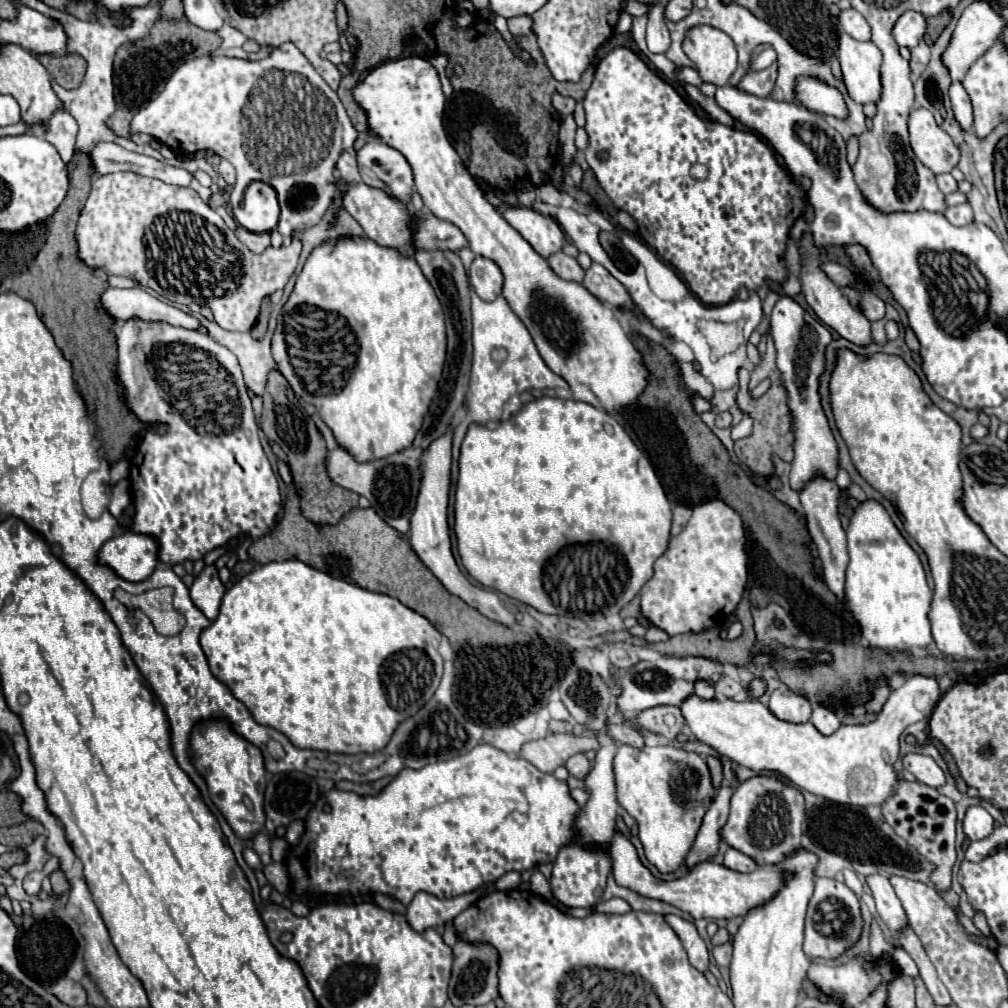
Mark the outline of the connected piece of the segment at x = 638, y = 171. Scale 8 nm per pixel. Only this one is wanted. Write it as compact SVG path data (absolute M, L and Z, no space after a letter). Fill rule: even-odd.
M628 47L612 49L598 63L594 81L584 97L584 109L584 129L588 133L584 155L600 187L618 209L634 217L644 243L684 277L690 291L704 305L724 305L732 301L740 287L754 291L766 279L786 279L786 237L804 209L804 193L788 179L772 149L758 135L736 131L716 121L708 121L706 129L706 123L678 91ZM694 163L708 167L706 179L690 177Z

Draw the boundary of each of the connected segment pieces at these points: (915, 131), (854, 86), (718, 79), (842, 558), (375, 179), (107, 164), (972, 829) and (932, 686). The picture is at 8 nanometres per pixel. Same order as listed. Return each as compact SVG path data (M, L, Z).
M912 109L908 119L910 145L916 157L934 173L950 173L960 159L960 151L946 131L942 131L928 109Z
M842 35L838 57L850 97L862 105L878 103L878 95L882 95L882 53L878 47L872 41L856 41L850 35Z
M690 27L682 49L696 65L702 81L714 83L716 87L726 85L736 69L736 47L732 39L716 27Z
M816 475L806 483L800 491L800 503L804 507L804 515L808 521L808 531L812 535L812 541L818 547L822 569L824 569L824 581L830 587L830 591L838 597L838 601L844 599L844 571L848 565L848 553L846 553L846 533L838 519L838 495L840 489L834 481L822 479L822 475Z
M368 141L358 151L358 169L362 183L382 187L388 195L398 197L402 203L410 201L414 189L412 169L400 151L380 141Z
M96 143L90 151L90 165L92 171L96 175L106 175L106 173L114 173L114 171L134 171L146 177L156 177L162 179L164 183L170 185L180 185L180 187L188 187L192 181L192 173L180 167L170 167L164 165L152 157L140 155L140 153L132 153L122 149L116 143Z
M974 805L966 811L964 817L964 833L970 841L980 841L990 837L994 831L994 819L990 817L990 813L986 809L982 809L980 805Z
M910 675L896 691L890 693L890 699L876 721L868 725L842 725L828 737L820 735L810 721L788 723L778 719L758 699L738 703L734 699L706 701L698 695L690 695L682 701L680 711L690 733L722 757L756 773L778 771L794 785L828 801L866 807L882 805L892 795L892 787L898 781L894 773L894 763L900 759L898 739L908 725L932 715L940 695L942 691L938 679Z

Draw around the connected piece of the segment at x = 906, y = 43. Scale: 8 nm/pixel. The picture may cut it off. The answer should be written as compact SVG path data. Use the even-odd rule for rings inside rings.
M906 11L898 17L898 23L894 23L894 39L898 45L912 49L918 45L922 35L926 33L926 19L918 11Z

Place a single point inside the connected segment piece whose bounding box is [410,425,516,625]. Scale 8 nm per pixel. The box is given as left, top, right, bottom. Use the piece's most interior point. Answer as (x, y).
(429, 535)

